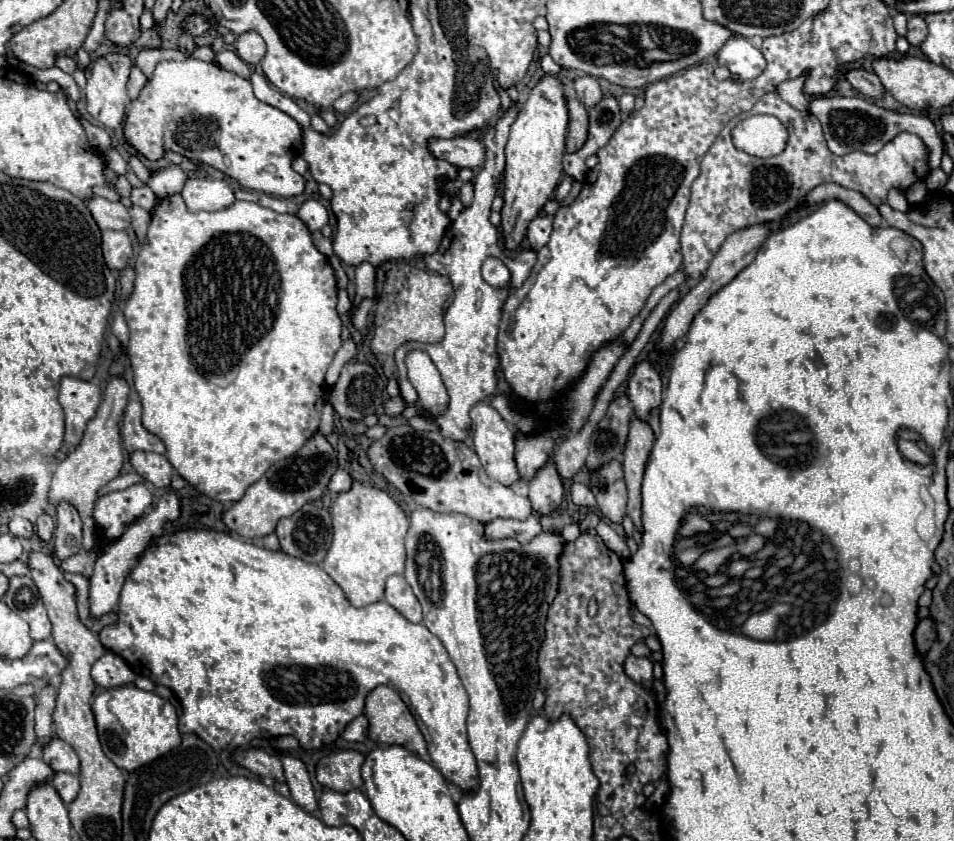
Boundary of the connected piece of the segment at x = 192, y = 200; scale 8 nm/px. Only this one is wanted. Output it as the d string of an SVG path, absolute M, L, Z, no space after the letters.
M188 178L180 194L190 212L222 210L234 202L232 188L224 180L214 178Z

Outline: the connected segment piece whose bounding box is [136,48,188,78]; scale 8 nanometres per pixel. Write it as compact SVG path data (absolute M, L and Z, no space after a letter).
M144 48L136 56L136 66L150 78L156 64L164 60L186 60L188 56L180 50L166 50L166 48Z

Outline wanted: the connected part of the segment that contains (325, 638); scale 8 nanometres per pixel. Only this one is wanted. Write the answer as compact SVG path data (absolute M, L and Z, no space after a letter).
M180 530L174 534L154 536L148 548L142 552L138 564L134 566L134 570L130 570L128 576L134 582L124 582L122 586L118 612L116 612L118 620L114 624L104 626L98 632L98 638L106 650L122 656L138 676L146 676L154 684L172 688L172 692L178 696L182 704L182 714L179 717L180 732L196 732L214 750L240 748L240 746L246 746L252 738L276 738L284 734L294 736L302 748L312 750L312 748L320 748L324 744L334 742L340 736L342 728L358 716L358 710L364 710L366 694L374 690L376 686L384 684L384 686L394 688L407 706L412 704L412 707L408 709L426 738L430 760L444 774L444 778L450 780L462 792L478 790L478 768L474 764L474 754L470 752L467 738L466 721L469 712L469 698L466 690L462 688L462 682L458 680L458 672L446 648L434 634L430 634L430 630L424 624L408 622L398 610L394 610L386 602L376 602L364 608L354 608L344 598L340 586L322 570L320 564L304 562L296 556L288 556L282 550L260 548L240 538L234 538L226 532L214 532L214 530Z

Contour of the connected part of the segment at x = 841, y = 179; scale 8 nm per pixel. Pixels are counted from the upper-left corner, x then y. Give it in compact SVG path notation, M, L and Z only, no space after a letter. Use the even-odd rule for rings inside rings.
M770 92L762 96L750 112L738 114L724 126L718 140L712 144L700 164L700 176L692 184L686 222L682 228L684 270L688 272L688 276L700 278L730 232L752 224L786 218L788 212L796 206L796 202L818 184L834 182L838 186L860 192L870 204L880 206L882 202L886 202L890 188L906 190L912 182L922 180L926 172L928 168L924 142L916 134L908 132L898 134L874 156L866 156L864 152L850 152L846 156L834 158L832 152L826 148L818 118L810 112L800 112L792 108L774 92ZM754 114L772 114L780 118L782 124L788 128L790 138L782 154L774 158L756 158L734 146L734 126L746 116Z

